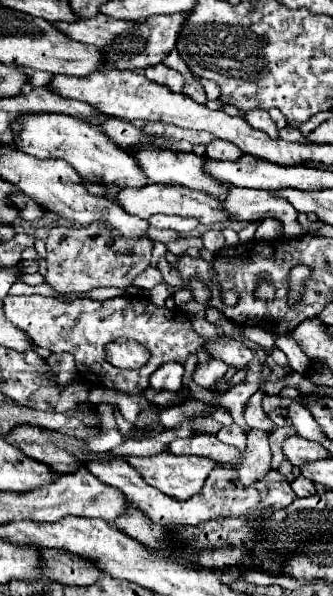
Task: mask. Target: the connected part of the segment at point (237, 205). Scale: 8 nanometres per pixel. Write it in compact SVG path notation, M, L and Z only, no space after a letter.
M231 189L231 195L223 201L223 211L231 215L231 221L259 221L265 217L279 219L285 229L285 237L301 235L301 223L297 221L295 209L281 197L275 197L273 191L263 189Z

